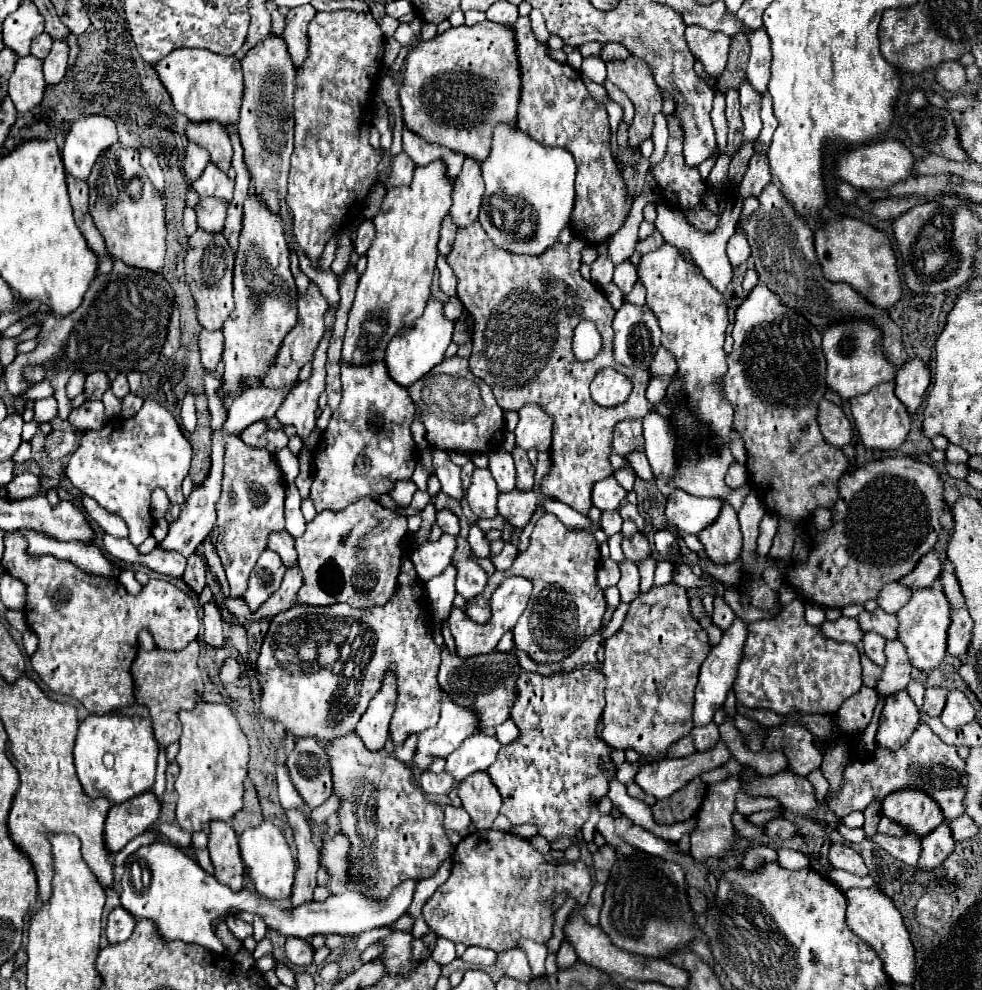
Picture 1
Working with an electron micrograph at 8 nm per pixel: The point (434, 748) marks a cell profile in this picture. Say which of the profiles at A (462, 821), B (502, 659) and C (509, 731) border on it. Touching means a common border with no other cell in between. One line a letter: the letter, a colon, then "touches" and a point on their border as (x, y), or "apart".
A: apart
B: touches (465, 705)
C: apart

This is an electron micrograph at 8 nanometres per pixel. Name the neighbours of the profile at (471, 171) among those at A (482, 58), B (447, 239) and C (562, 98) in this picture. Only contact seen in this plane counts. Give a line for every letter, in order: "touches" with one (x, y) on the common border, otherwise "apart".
A: touches (474, 158)
B: touches (452, 220)
C: apart

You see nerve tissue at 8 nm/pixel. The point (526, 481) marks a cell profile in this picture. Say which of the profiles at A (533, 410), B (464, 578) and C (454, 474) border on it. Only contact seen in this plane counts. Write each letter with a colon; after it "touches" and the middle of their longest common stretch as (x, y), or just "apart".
A: touches (521, 447)
B: apart
C: apart

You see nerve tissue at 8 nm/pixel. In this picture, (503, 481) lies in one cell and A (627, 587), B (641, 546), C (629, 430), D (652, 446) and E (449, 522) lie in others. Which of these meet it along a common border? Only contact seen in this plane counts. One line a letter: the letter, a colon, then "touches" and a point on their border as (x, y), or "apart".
A: apart
B: apart
C: apart
D: apart
E: apart

